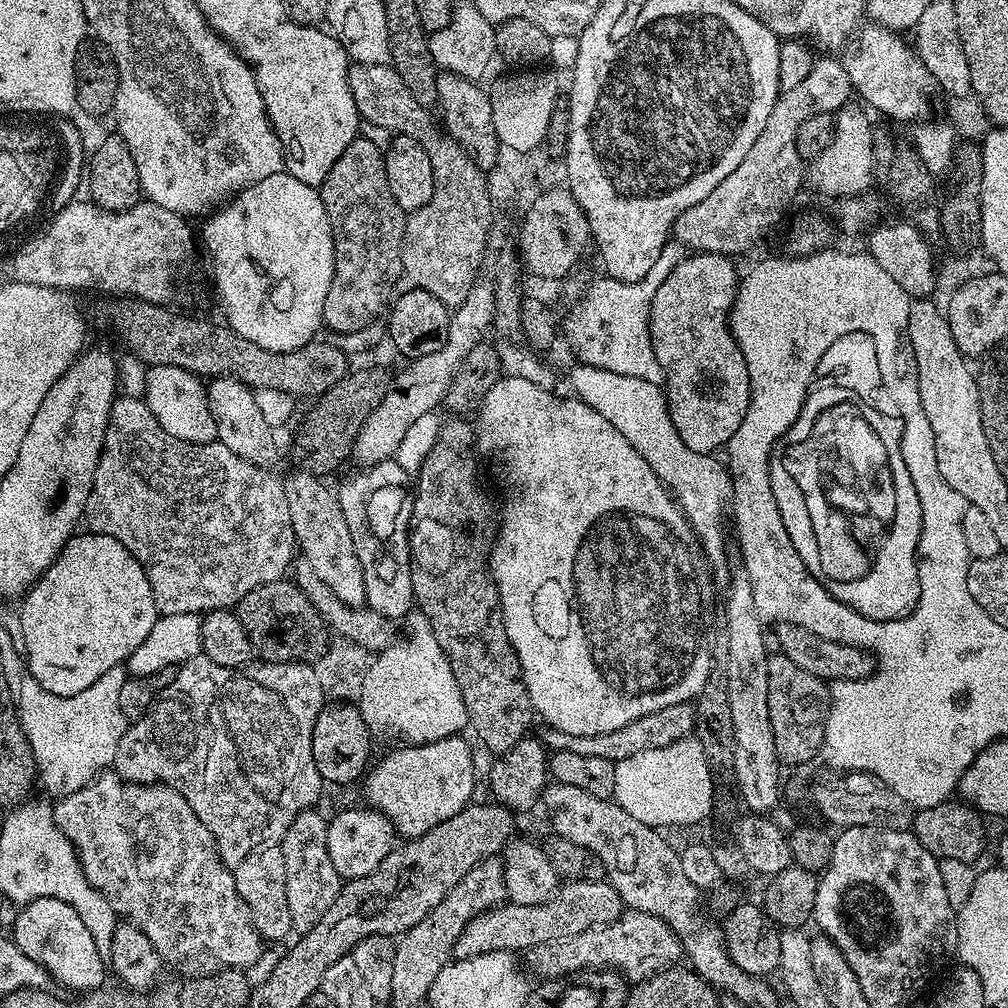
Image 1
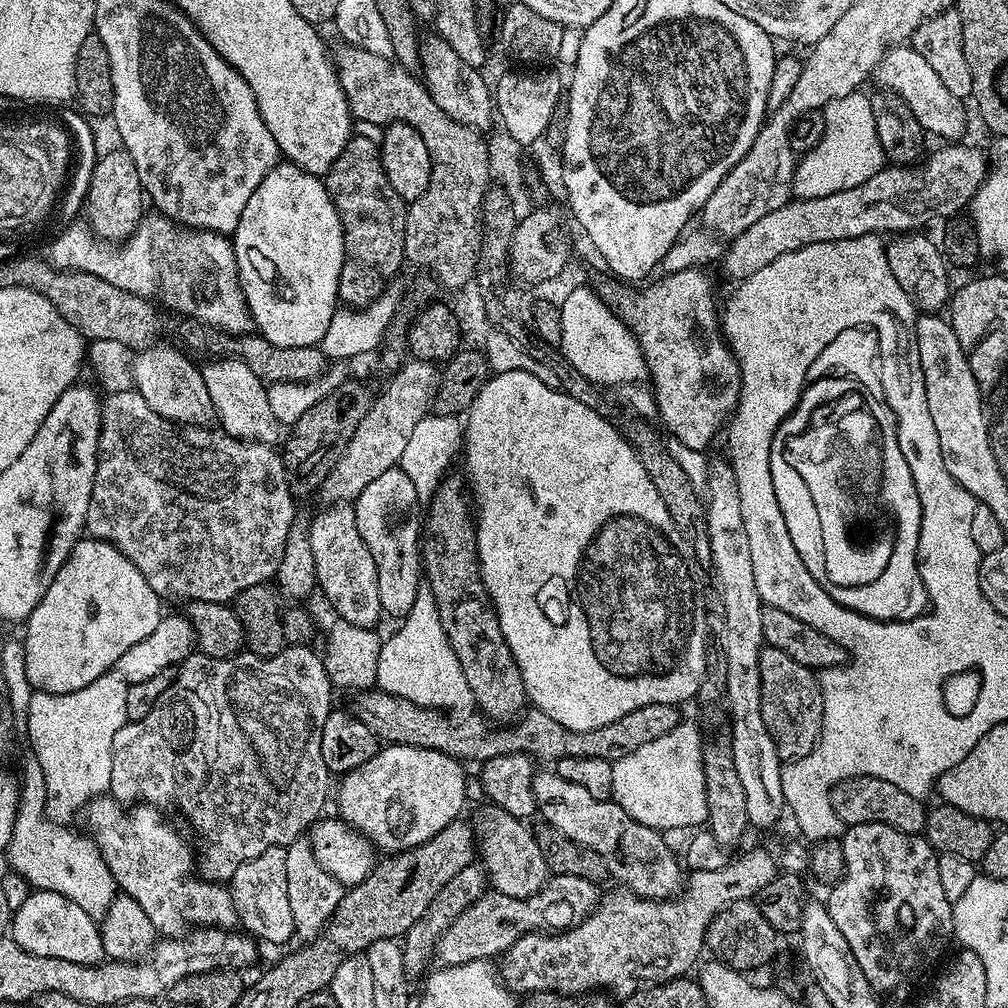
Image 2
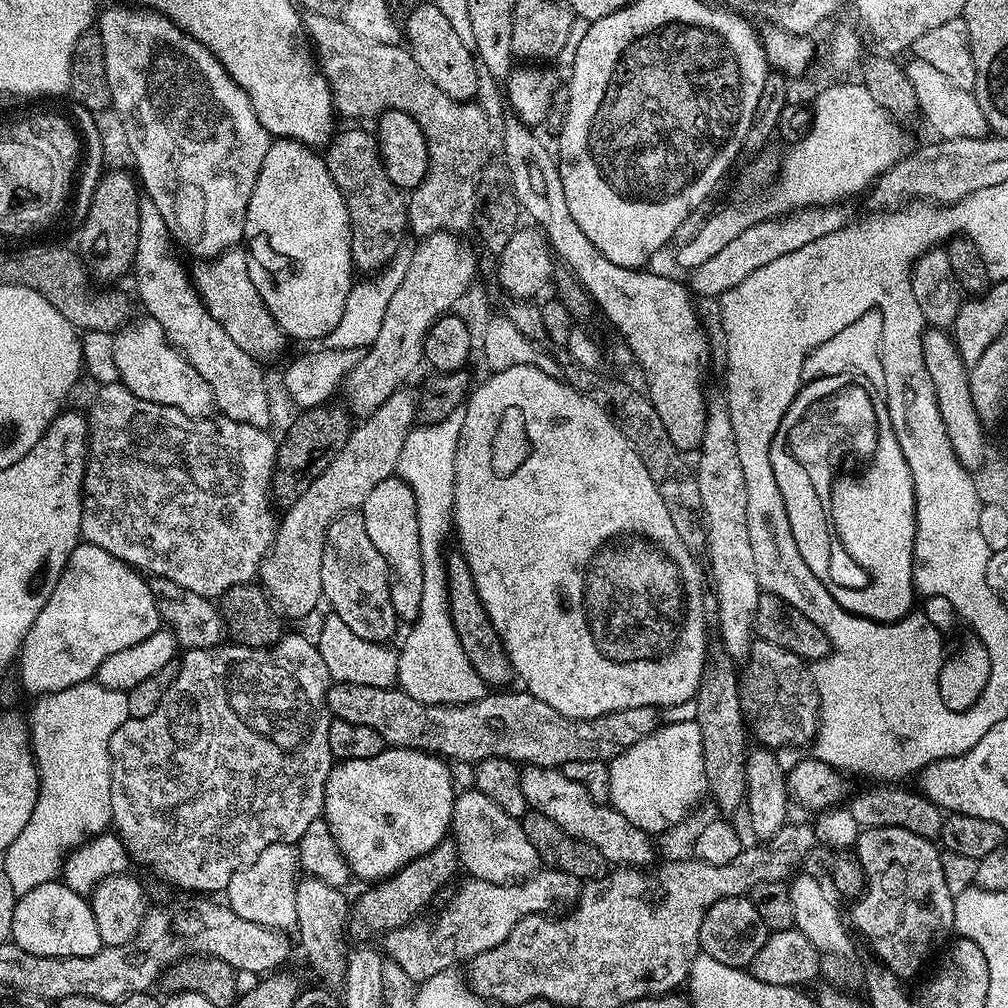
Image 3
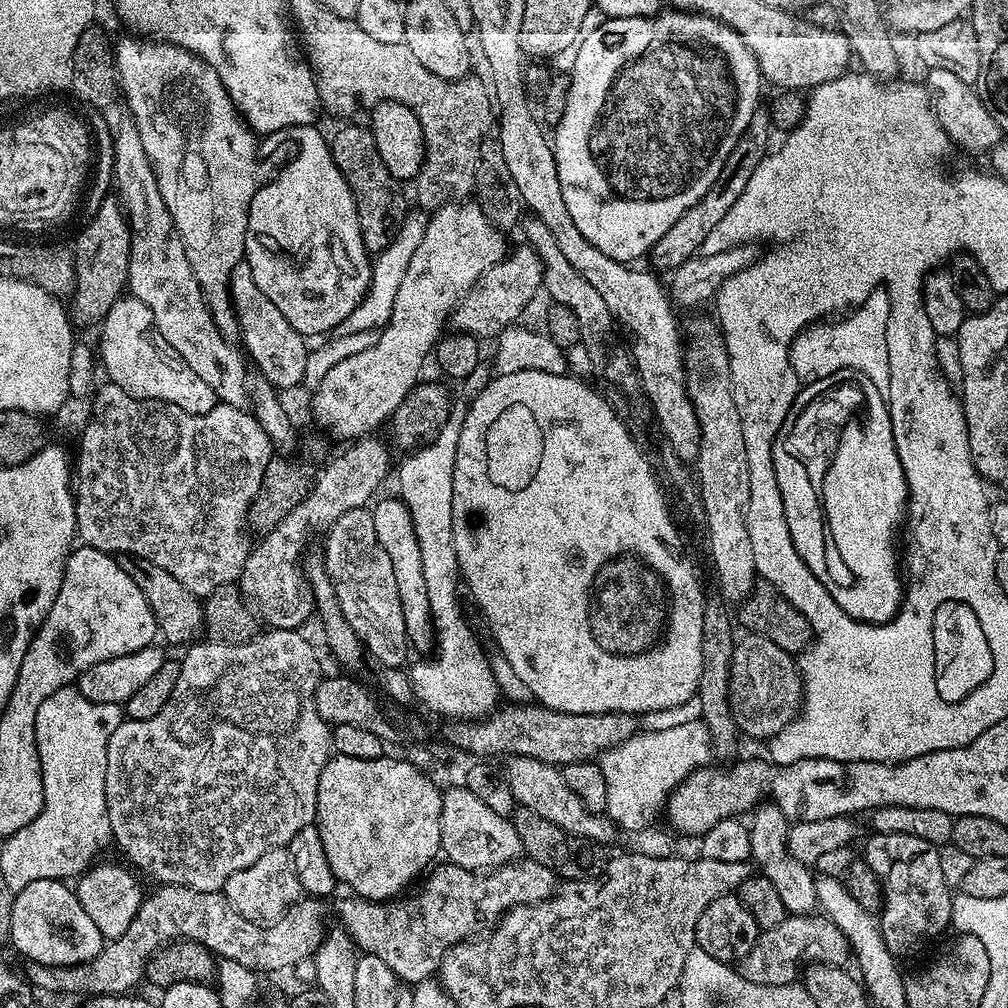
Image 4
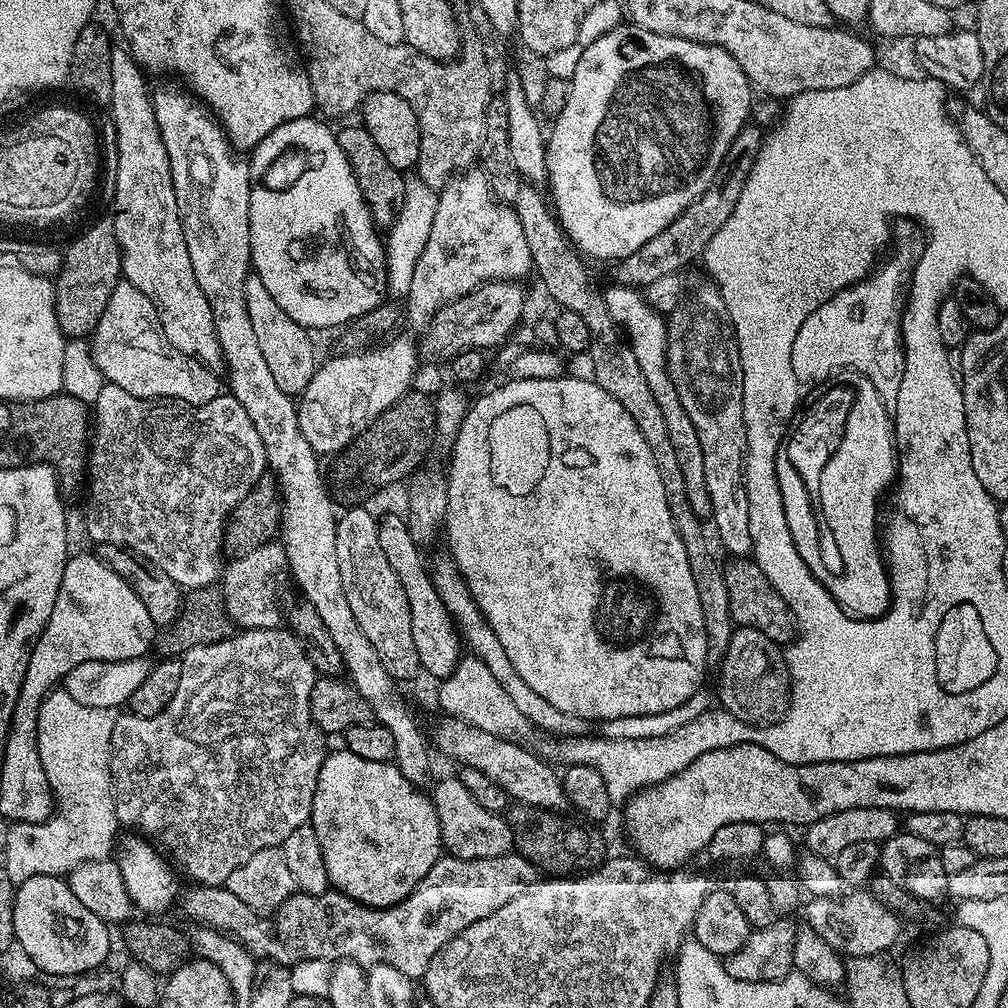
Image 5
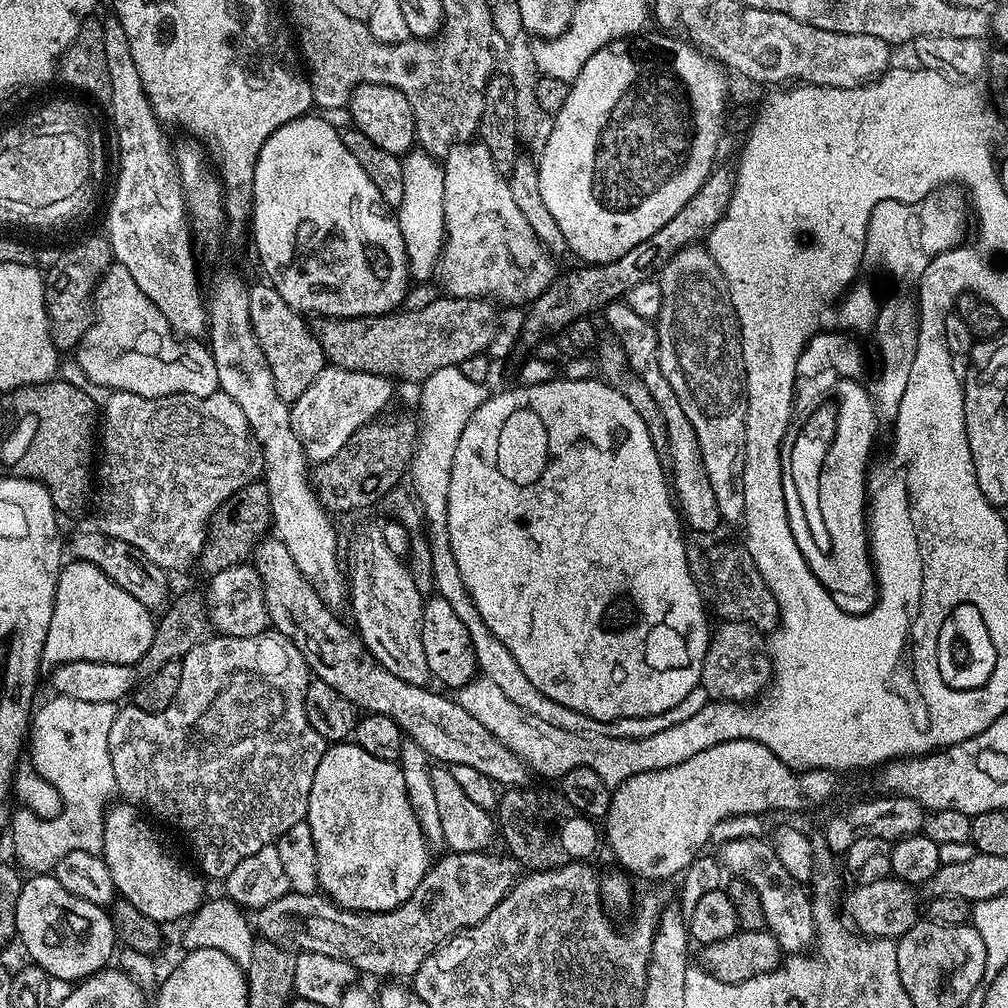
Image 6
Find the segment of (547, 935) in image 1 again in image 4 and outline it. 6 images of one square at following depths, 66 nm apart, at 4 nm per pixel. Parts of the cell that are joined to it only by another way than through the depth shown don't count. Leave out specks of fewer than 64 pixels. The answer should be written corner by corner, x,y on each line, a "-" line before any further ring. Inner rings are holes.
517,858
511,864
483,872
471,872
447,862
441,864
441,868
431,869
433,872
420,892
401,904
359,898
344,900
340,904
339,923
357,949
382,958
382,962
394,970
396,979
408,986
433,979
440,971
444,955
455,944
475,937
483,924
495,925
512,908
549,900
558,888
555,872
527,858

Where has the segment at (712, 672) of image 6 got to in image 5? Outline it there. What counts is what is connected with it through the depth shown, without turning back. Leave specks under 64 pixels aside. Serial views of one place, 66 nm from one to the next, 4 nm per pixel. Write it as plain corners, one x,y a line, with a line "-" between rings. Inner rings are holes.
737,627
733,631
732,637
730,638
730,644
726,646
726,654
720,660
718,665
718,671
720,673
716,676
716,688
720,691
720,704
719,707
723,711
727,712
729,716
738,718
742,722
751,724
753,726
763,726
766,724
775,724
781,716
784,715
784,711
788,708
788,701
790,699
790,681
788,679
788,663
784,660
784,653
781,645
775,644
770,638
766,638
766,634
758,634
758,630
750,630
749,628

